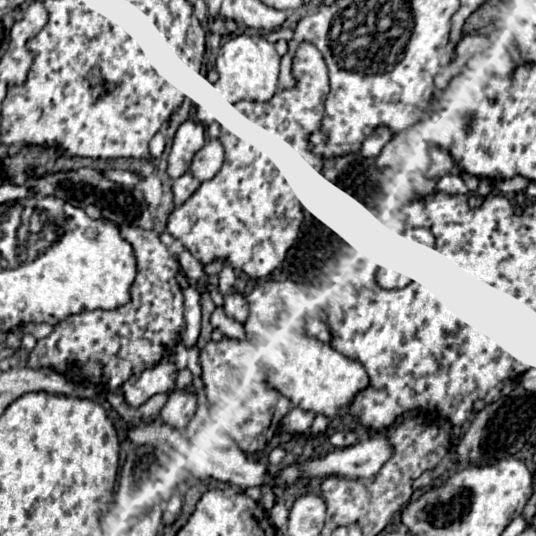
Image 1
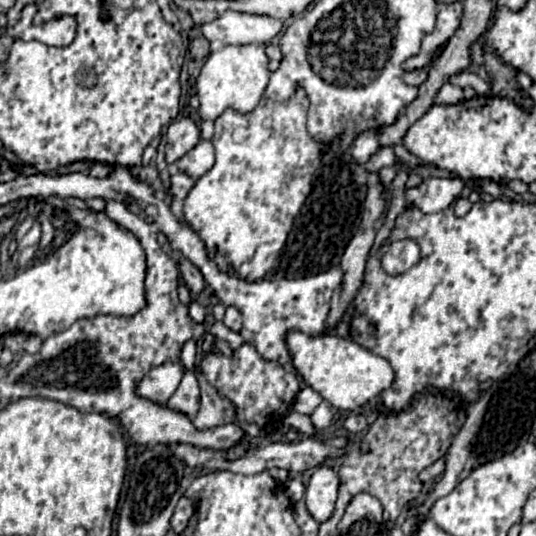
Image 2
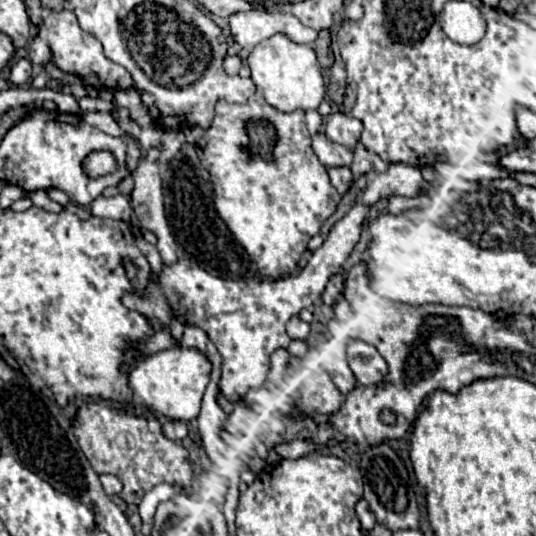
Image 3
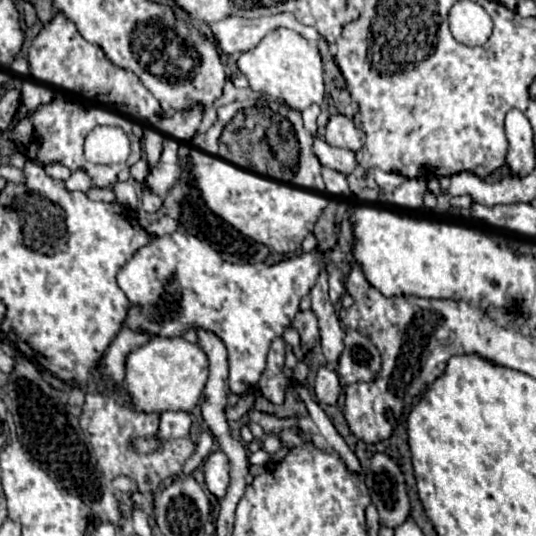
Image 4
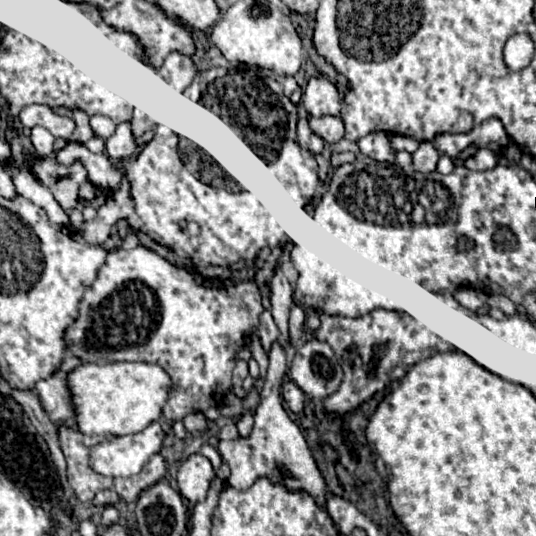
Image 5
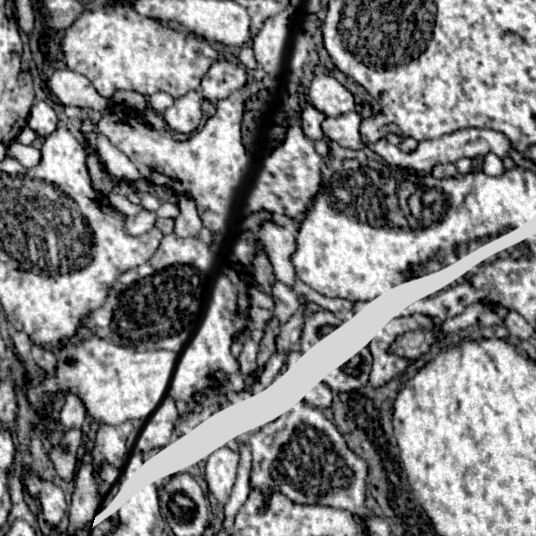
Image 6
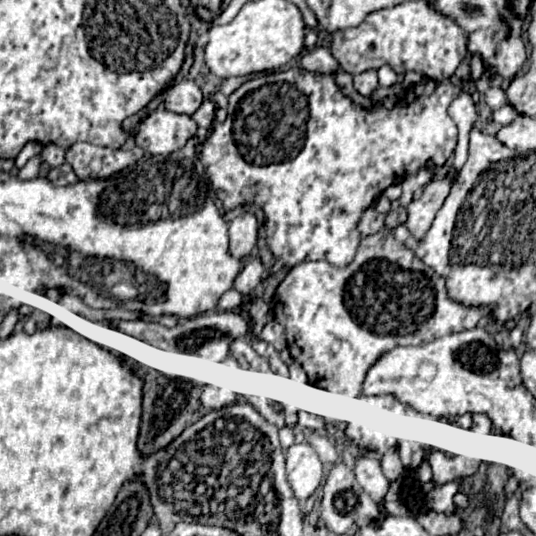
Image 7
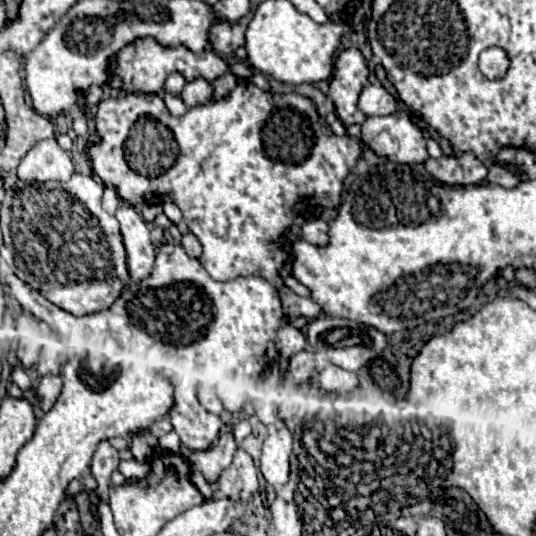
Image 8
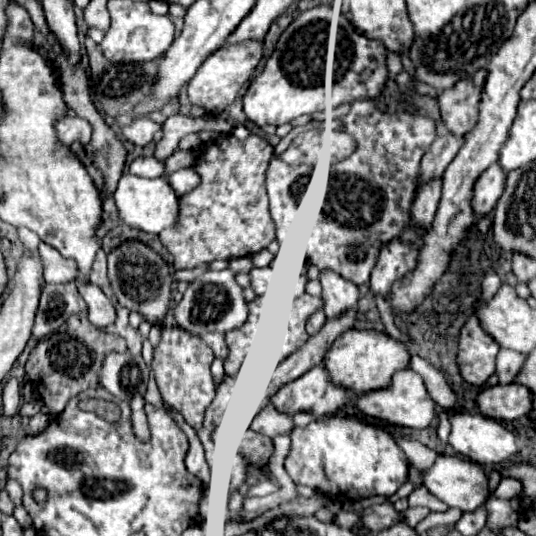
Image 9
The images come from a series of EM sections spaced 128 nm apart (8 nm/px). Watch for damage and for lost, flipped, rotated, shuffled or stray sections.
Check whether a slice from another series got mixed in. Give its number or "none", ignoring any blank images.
9

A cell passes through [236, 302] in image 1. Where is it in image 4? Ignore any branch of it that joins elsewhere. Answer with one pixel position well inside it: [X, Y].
[309, 332]

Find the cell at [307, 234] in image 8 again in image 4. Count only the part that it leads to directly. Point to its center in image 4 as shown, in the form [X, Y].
[332, 333]

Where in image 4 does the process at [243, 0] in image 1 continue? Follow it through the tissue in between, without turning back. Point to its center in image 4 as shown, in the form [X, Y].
[236, 35]

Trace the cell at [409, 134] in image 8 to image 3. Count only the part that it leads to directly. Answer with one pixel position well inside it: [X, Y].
[332, 155]

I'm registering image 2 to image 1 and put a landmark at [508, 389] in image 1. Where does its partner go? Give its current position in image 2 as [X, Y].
[521, 363]

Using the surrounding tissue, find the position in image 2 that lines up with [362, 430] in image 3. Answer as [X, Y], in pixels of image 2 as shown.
[177, 442]

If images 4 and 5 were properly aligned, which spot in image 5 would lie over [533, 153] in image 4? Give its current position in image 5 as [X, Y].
[511, 118]

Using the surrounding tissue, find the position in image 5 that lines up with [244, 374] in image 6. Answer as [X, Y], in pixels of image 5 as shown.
[233, 394]

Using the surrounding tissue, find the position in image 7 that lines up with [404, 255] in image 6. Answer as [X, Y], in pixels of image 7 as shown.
[121, 257]

